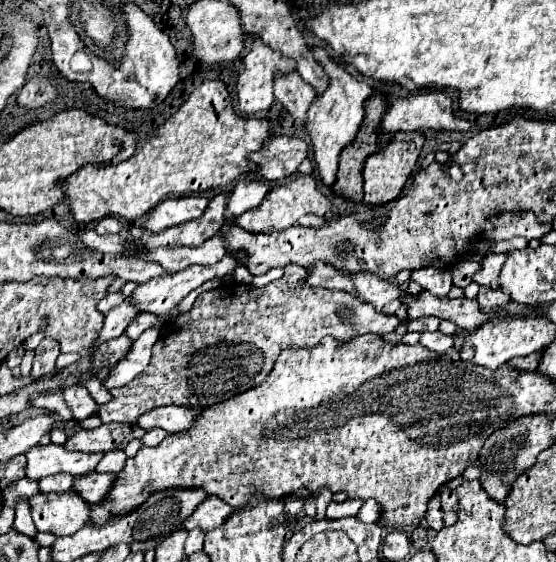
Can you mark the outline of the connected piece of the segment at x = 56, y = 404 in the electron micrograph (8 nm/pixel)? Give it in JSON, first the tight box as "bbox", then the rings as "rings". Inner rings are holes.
{"bbox":[34,390,72,420],"rings":[[[58,390],[47,394],[38,394],[38,398],[34,398],[34,406],[36,408],[46,408],[46,410],[62,416],[64,420],[72,420],[72,414],[70,414],[70,408],[66,406],[63,393],[63,390]]]}

